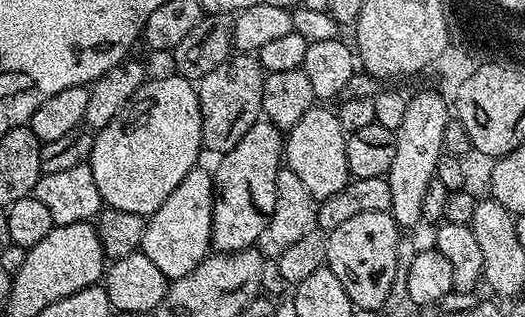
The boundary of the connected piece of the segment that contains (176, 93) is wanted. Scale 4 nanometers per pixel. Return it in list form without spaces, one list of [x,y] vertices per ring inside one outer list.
[[[182,75],[148,78],[131,100],[95,135],[89,166],[104,204],[150,217],[161,201],[185,181],[204,150],[196,84]]]

